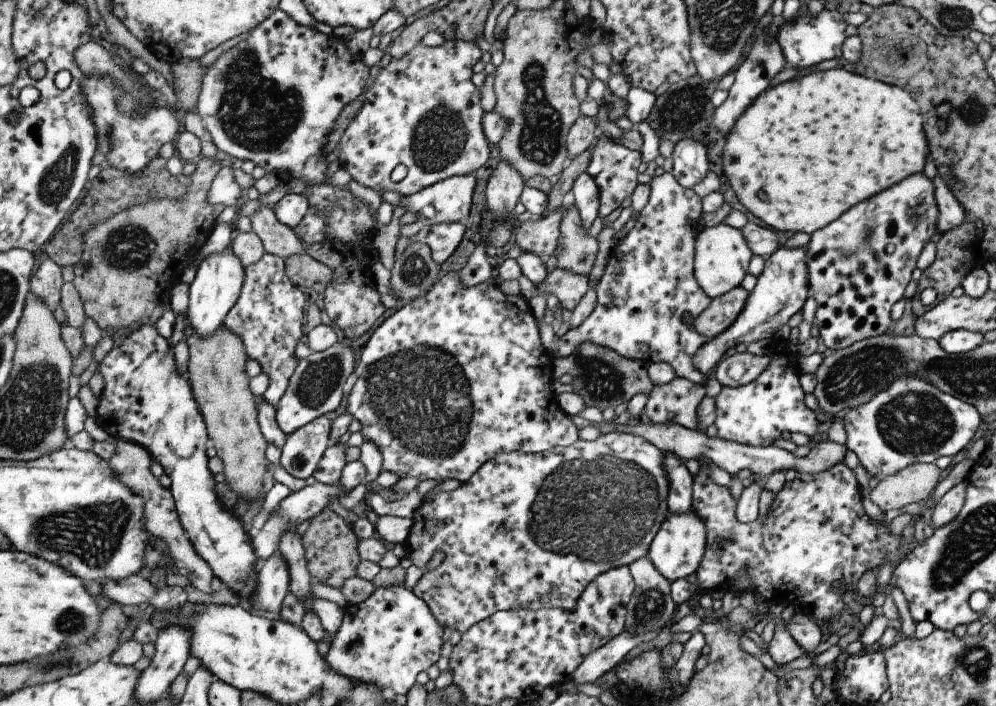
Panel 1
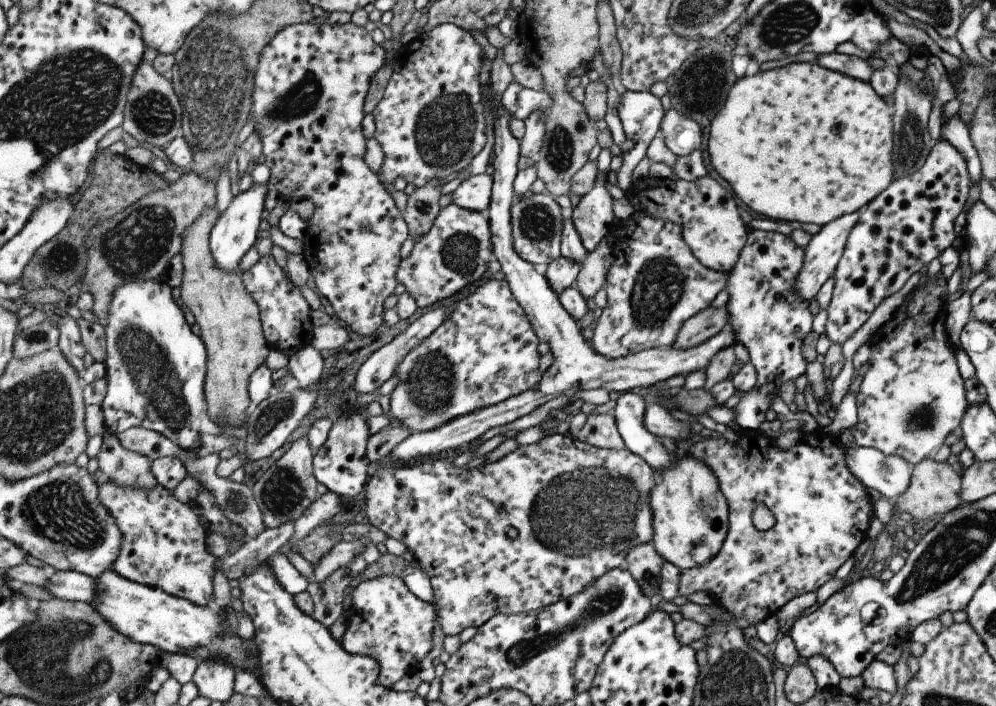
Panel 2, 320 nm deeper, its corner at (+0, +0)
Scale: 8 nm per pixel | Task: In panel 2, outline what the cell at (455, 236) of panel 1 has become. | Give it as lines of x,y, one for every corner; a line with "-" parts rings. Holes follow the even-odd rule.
451,202
441,209
431,230
419,239
410,255
402,260
398,281
415,297
421,308
435,306
453,298
459,290
475,284
489,270
489,260
495,258
491,223
481,211
463,208

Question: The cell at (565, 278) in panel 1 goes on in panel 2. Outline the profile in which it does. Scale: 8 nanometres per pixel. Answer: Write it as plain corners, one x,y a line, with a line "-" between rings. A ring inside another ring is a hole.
600,242
588,252
580,264
577,286
584,299
591,298
603,288
606,270
611,266
613,255
606,242

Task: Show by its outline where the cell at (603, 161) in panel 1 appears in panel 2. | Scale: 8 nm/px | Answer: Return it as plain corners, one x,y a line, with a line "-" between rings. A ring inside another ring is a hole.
598,172
594,186
579,199
572,211
573,222
587,253
595,250
605,236
616,228
615,216
611,211
612,198
607,193
603,180
605,176

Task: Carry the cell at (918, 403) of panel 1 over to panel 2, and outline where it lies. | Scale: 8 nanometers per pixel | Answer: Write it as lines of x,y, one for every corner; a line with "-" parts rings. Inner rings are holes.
935,276
931,277
924,285
915,287
911,292
905,295
902,303
892,313
891,318
878,329
875,335
869,338
867,342
870,346
870,356
868,357
869,366
867,366
867,370
865,370
863,374
858,392
855,395
857,426
855,426
855,429
849,429
858,447
873,447
886,455
899,455
903,457
904,461
907,461
910,466
913,466
920,460
930,458
943,444
943,439
947,434
958,433
958,426
968,403
964,396
963,380
958,373
958,366
954,355
955,350
949,345
949,340
946,335
944,320
947,303
943,299
945,293
946,279
943,276
939,278

